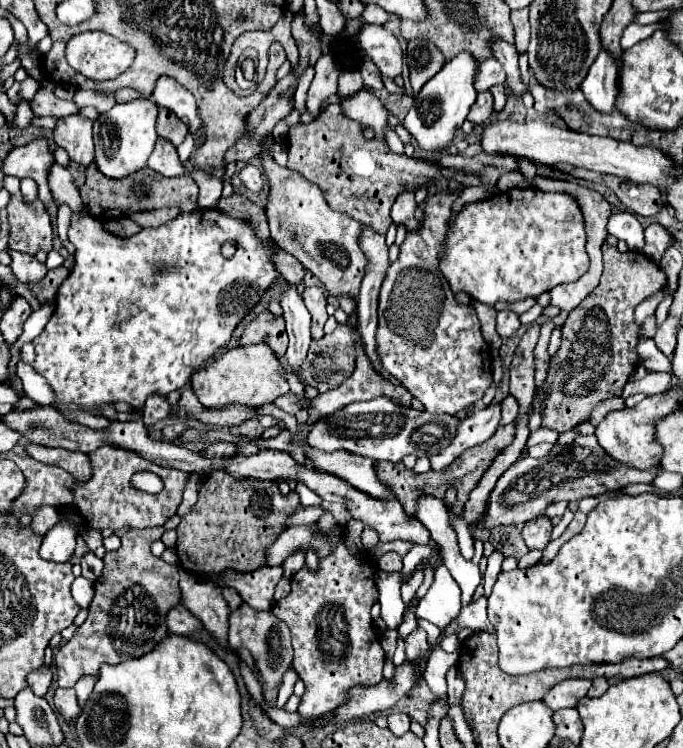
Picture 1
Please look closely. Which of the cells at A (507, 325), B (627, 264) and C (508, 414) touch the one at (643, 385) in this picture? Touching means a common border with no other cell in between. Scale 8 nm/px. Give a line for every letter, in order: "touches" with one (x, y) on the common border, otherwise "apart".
A: apart
B: touches (624, 386)
C: apart

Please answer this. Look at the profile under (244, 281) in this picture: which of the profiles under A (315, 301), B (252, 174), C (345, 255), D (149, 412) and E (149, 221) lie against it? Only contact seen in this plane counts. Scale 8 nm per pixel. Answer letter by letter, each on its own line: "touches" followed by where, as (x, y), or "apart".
A: apart
B: apart
C: touches (274, 241)
D: touches (149, 397)
E: touches (163, 223)

